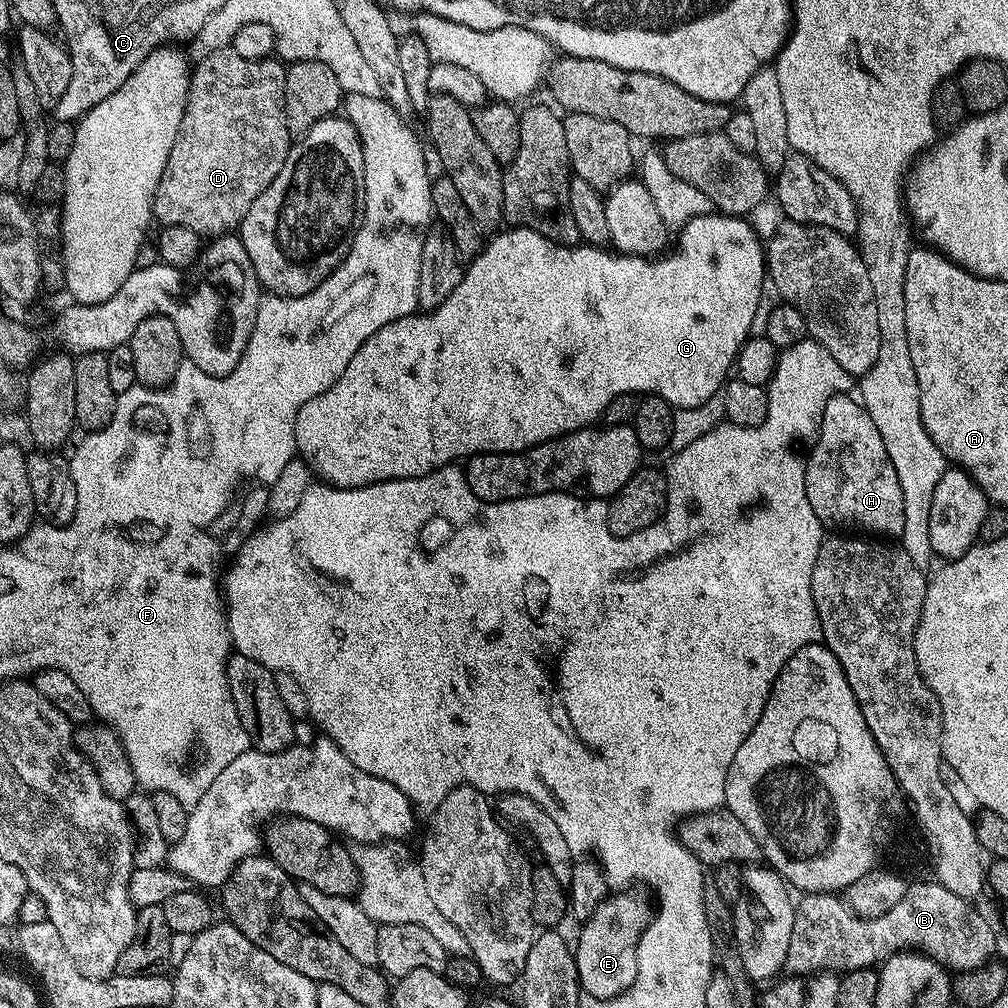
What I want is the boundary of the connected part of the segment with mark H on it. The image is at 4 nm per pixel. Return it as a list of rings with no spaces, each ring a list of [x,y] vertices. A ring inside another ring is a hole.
[[[855,395],[832,396],[826,402],[815,441],[806,456],[804,481],[806,498],[810,498],[810,506],[821,524],[841,524],[844,530],[861,528],[864,534],[885,532],[888,538],[903,537],[906,514],[898,474],[894,474],[878,426],[874,426]]]

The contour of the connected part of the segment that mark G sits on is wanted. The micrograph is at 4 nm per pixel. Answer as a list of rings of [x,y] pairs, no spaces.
[[[723,214],[699,216],[679,229],[677,236],[680,237],[677,240],[675,237],[671,251],[655,258],[626,256],[604,246],[583,242],[575,246],[558,244],[550,237],[523,226],[509,227],[509,232],[497,231],[493,235],[497,236],[489,239],[465,267],[462,282],[454,286],[450,298],[446,298],[442,306],[427,314],[403,316],[382,326],[382,330],[366,338],[358,354],[350,358],[350,366],[346,366],[330,390],[310,398],[310,402],[302,405],[294,426],[299,459],[305,460],[313,473],[333,488],[361,488],[387,480],[425,476],[482,452],[524,452],[536,444],[545,444],[548,440],[565,436],[567,432],[595,425],[603,417],[606,406],[610,406],[610,402],[619,396],[660,396],[673,409],[702,406],[723,389],[740,348],[749,340],[766,279],[766,244],[748,222],[739,216]]]

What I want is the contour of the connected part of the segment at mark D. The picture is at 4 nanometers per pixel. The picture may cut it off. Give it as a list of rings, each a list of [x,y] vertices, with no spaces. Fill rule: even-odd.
[[[231,47],[219,48],[191,69],[188,101],[178,138],[170,150],[166,170],[155,188],[153,217],[161,225],[173,224],[194,230],[201,238],[215,238],[239,229],[246,210],[274,182],[294,140],[288,134],[284,113],[285,65],[279,59],[242,58]]]

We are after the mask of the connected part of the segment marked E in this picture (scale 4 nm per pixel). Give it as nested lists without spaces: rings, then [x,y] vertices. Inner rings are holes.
[[[620,890],[603,900],[593,916],[583,923],[581,928],[584,929],[581,930],[576,944],[574,940],[574,955],[578,966],[580,987],[587,995],[588,992],[592,995],[593,1001],[613,1000],[615,996],[621,996],[627,992],[634,982],[638,970],[638,942],[644,933],[644,928],[654,915],[653,905],[649,904],[636,893],[636,890]]]

